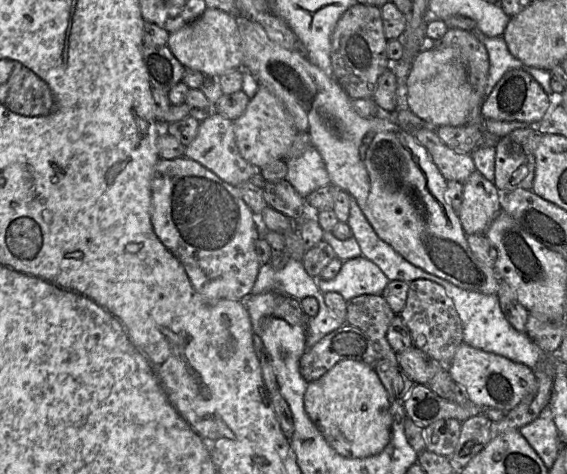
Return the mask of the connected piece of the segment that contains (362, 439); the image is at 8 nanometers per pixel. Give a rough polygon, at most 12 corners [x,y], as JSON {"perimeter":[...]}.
{"perimeter":[[335,364],[309,382],[304,409],[341,456],[390,440],[374,368]]}

